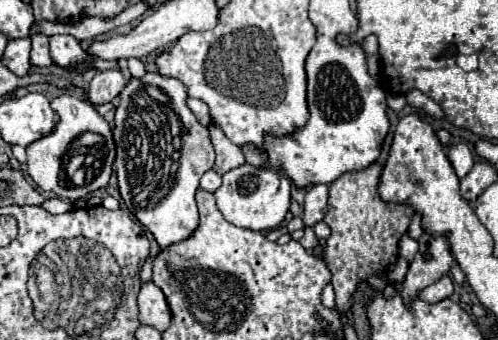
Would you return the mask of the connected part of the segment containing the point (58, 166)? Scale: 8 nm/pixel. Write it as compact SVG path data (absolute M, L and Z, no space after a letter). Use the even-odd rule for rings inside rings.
M61 94L51 102L51 108L57 112L59 120L51 134L35 140L27 146L27 166L29 176L33 182L45 190L53 192L59 198L69 198L75 202L77 198L95 192L103 186L107 186L113 162L115 162L115 142L113 142L113 128L109 122L95 110L95 106L89 100ZM81 138L87 138L81 142ZM89 158L89 166L85 166L85 160ZM83 166L85 170L85 182L81 186L73 184L73 174Z

